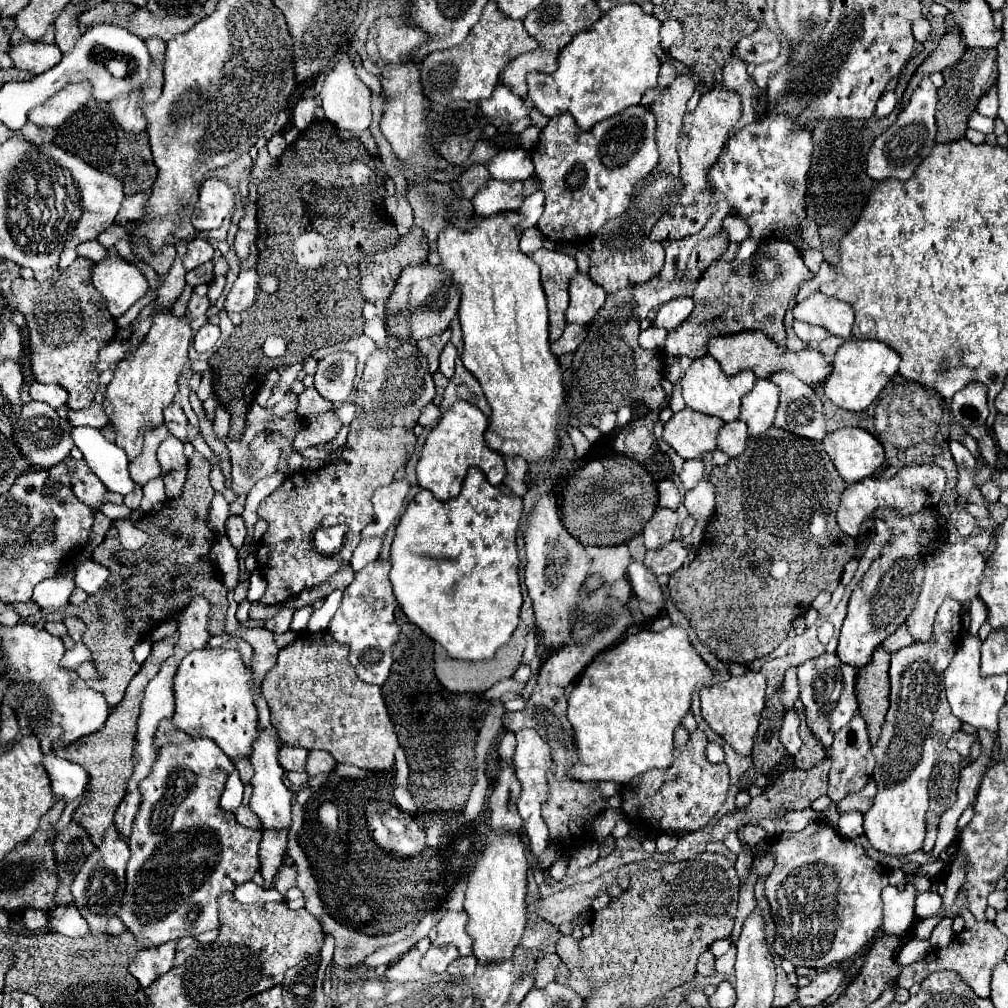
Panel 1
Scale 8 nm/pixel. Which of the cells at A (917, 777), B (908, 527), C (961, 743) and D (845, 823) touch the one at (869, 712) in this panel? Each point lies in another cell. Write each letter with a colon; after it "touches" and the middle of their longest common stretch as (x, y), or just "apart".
A: touches (888, 700)
B: touches (871, 657)
C: apart
D: apart

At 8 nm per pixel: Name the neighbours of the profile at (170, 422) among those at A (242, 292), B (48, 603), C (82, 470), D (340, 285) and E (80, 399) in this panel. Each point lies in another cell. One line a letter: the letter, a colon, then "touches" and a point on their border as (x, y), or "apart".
A: apart
B: apart
C: apart
D: apart
E: apart

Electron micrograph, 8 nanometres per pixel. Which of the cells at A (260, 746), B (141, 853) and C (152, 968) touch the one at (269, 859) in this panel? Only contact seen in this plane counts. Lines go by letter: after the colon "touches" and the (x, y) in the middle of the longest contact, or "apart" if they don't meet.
A: touches (274, 828)
B: touches (259, 850)
C: apart

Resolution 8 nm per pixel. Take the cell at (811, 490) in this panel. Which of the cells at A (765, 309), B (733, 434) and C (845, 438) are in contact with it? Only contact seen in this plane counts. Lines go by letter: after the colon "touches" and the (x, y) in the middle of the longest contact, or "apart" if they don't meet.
A: apart
B: touches (743, 450)
C: touches (833, 463)

